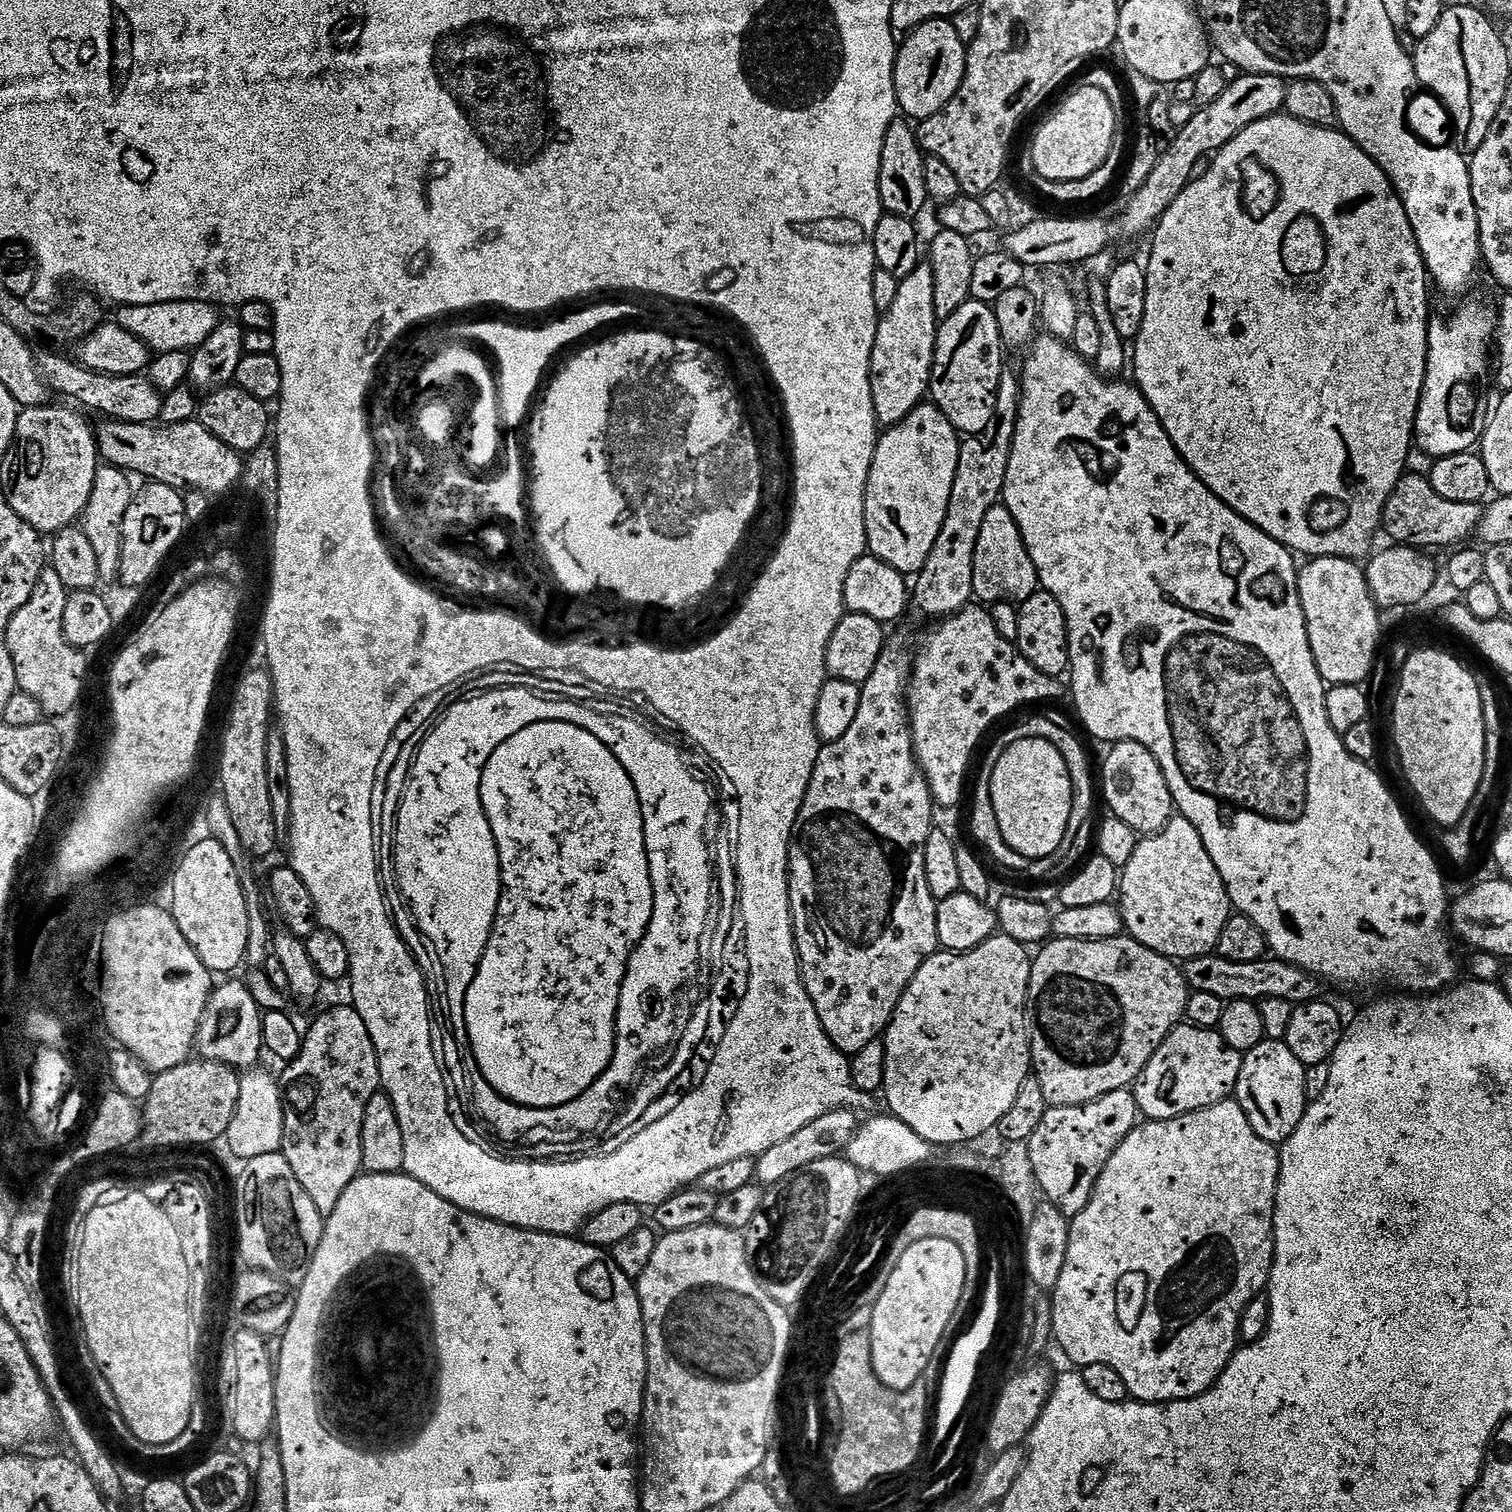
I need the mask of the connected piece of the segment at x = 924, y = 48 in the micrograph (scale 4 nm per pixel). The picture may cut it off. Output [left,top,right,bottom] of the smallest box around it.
[896,19,968,122]

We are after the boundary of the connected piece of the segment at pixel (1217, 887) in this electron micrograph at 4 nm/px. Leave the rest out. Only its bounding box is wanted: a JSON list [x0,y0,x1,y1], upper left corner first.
[1118,814,1234,962]

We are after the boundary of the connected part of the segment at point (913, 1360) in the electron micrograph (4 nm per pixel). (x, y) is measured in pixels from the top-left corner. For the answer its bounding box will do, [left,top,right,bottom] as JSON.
[870,1238,968,1392]

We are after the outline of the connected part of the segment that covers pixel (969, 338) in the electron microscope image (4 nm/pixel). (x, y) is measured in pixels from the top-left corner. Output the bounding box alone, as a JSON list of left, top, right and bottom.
[929,298,1006,435]

